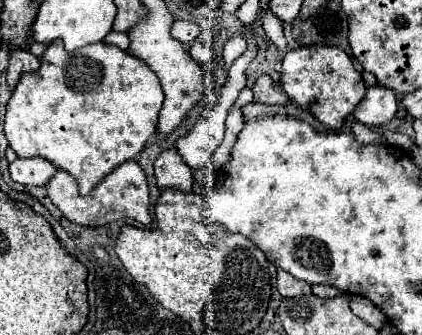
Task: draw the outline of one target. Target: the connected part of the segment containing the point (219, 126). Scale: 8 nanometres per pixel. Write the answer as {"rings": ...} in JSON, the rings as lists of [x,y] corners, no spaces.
{"rings":[[[249,39],[247,51],[245,51],[239,59],[235,59],[235,61],[233,61],[233,65],[231,65],[231,69],[229,69],[229,77],[227,77],[225,85],[223,85],[223,87],[219,87],[217,103],[213,103],[207,111],[203,111],[203,113],[199,115],[199,119],[197,119],[197,121],[195,121],[195,125],[193,125],[193,129],[191,129],[185,137],[177,139],[177,151],[179,151],[179,155],[183,157],[183,161],[185,161],[189,167],[201,167],[201,165],[205,165],[205,163],[211,159],[211,155],[215,153],[215,149],[221,145],[223,135],[225,135],[225,119],[227,119],[229,111],[233,109],[233,105],[235,105],[235,101],[237,101],[237,95],[239,95],[241,87],[245,85],[245,67],[247,67],[247,65],[249,65],[249,61],[255,57],[255,51],[257,51],[257,49],[255,49],[253,41]]]}

